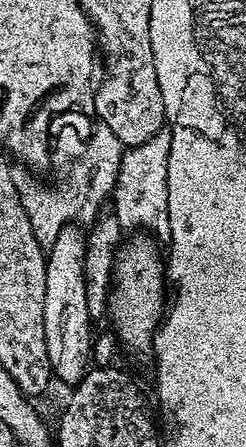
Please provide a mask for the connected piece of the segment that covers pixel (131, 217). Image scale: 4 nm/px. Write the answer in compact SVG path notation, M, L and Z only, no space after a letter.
M163 129L149 140L136 146L129 146L121 157L115 191L110 199L114 212L123 230L138 231L157 225L165 230L168 221L168 190L166 189L166 165L170 161L171 130Z

